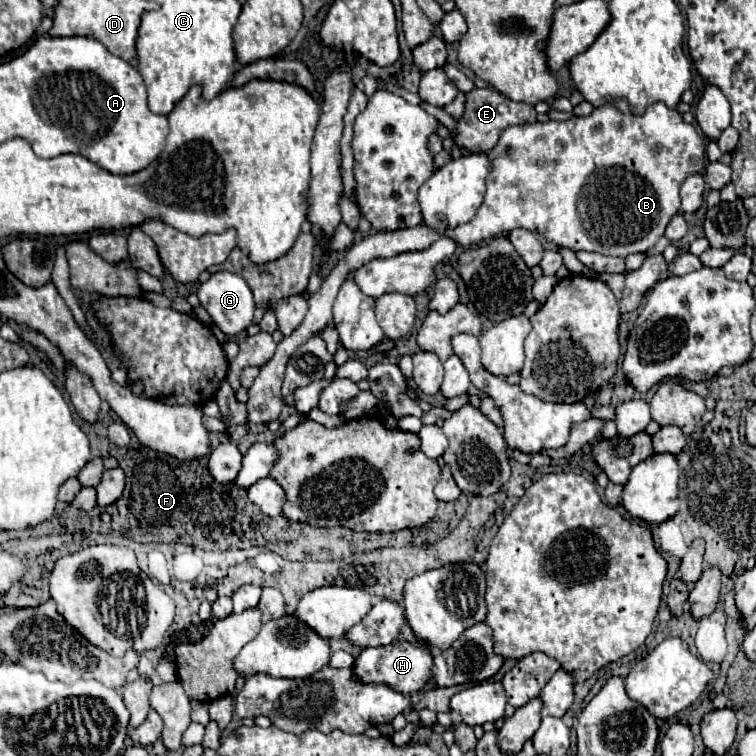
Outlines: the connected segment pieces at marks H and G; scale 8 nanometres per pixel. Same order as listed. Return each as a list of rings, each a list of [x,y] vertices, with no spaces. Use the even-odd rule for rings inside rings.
[[[410,642],[364,648],[352,664],[354,680],[362,680],[362,684],[386,684],[402,694],[412,694],[422,690],[430,678],[430,668],[432,668],[430,648],[424,644],[410,644]]]
[[[216,272],[196,292],[212,322],[228,336],[246,330],[254,318],[254,298],[246,280],[232,272]]]

